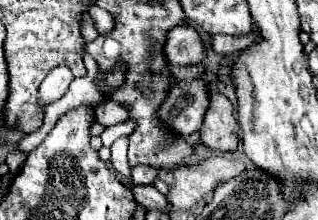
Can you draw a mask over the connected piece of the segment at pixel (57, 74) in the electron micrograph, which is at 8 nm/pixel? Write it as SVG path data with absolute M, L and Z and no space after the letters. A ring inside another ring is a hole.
M66 67L52 69L38 89L38 105L46 107L46 105L62 99L64 93L68 91L68 85L72 83L72 79L74 79L74 75Z

